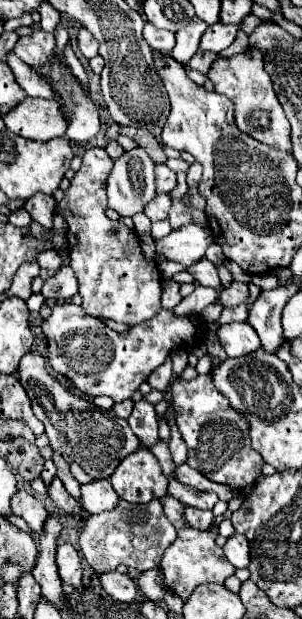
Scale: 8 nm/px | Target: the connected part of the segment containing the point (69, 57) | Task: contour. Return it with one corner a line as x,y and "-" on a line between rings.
70,44
64,48
65,62
70,67
73,75
79,80
83,88
89,93
88,76
80,60
76,57

